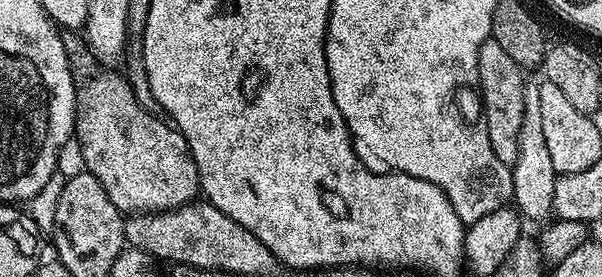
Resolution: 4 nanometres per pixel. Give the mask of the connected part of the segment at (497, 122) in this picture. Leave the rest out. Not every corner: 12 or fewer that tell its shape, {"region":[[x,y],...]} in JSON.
{"region":[[489,38],[476,75],[483,131],[516,162],[525,69]]}

